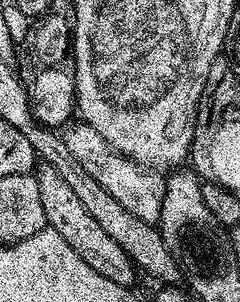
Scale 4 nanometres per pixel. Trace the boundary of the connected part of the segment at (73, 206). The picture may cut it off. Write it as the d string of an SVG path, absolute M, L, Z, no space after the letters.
M46 163L38 166L35 178L41 187L41 207L45 207L48 226L55 229L57 235L61 235L61 239L65 239L65 243L69 243L69 247L73 247L73 251L77 251L77 255L81 255L81 259L85 259L85 263L97 271L97 275L105 275L105 279L113 279L113 283L118 285L134 286L137 274L135 262L112 237L105 235L101 223L97 223L97 219L85 211L81 199L77 199L69 183L65 183L55 168Z

